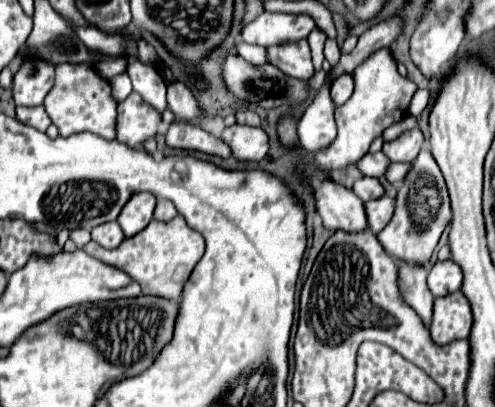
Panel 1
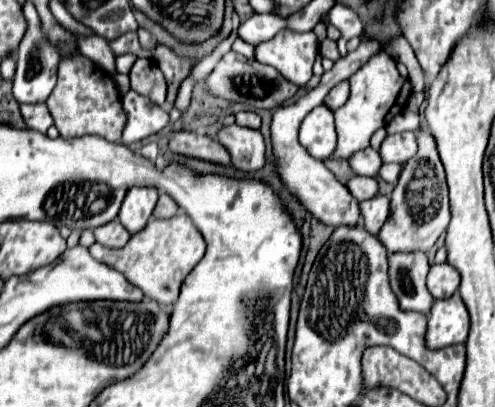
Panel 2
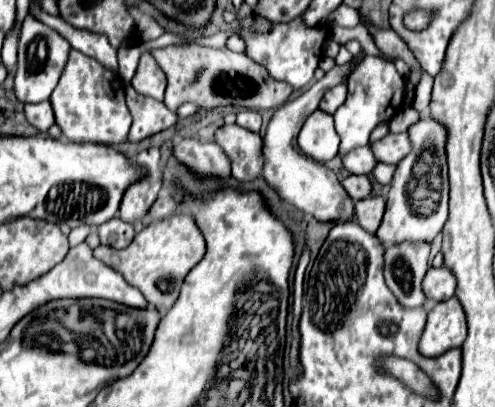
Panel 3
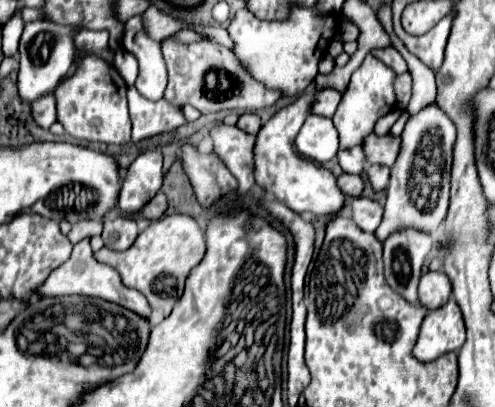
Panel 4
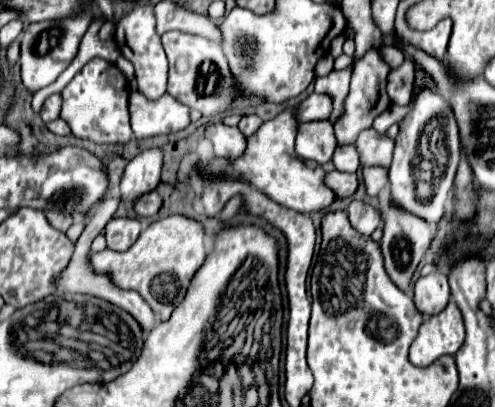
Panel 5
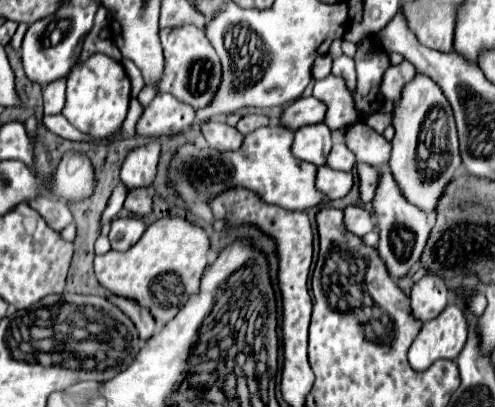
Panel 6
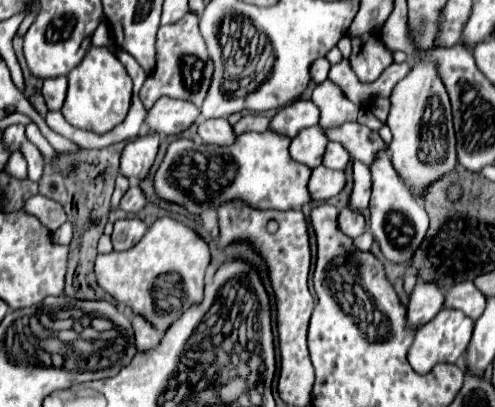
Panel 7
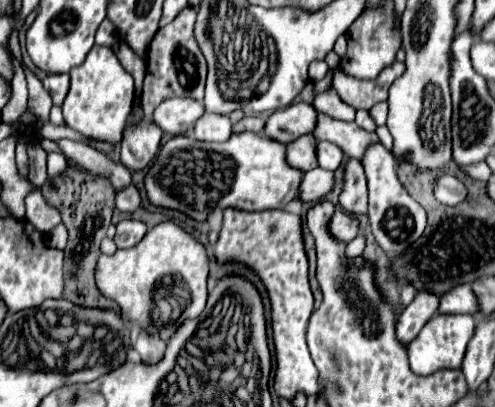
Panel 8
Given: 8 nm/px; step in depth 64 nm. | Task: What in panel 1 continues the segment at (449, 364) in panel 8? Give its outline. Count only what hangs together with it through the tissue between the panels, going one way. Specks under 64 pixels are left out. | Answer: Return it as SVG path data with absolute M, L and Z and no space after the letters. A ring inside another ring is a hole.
M460 290L444 298L436 298L434 316L430 322L430 336L434 344L444 346L454 340L468 338L470 326L472 326L470 304Z

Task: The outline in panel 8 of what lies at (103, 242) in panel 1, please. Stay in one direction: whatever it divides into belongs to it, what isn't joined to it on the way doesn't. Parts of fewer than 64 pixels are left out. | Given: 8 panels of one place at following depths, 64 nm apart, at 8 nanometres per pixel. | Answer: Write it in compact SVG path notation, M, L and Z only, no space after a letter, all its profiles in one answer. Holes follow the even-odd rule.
M122 220L116 224L116 236L114 242L118 248L132 248L146 236L146 224L138 220Z

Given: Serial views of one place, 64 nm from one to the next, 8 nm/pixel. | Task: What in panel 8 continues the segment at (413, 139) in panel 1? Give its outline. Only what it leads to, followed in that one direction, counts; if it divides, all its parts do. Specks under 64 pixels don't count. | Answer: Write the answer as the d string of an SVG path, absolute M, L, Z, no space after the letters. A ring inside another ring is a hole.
M318 112L314 136L316 140L328 140L336 144L350 158L360 158L364 154L364 148L368 148L368 144L378 142L376 134L362 130L356 122L332 120L322 112Z

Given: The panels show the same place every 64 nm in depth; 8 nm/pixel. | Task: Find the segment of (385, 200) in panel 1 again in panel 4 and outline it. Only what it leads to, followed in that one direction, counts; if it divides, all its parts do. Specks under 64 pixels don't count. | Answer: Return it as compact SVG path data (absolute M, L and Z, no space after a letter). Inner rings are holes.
M356 198L352 202L352 218L356 226L364 232L376 232L382 222L382 206L368 198Z

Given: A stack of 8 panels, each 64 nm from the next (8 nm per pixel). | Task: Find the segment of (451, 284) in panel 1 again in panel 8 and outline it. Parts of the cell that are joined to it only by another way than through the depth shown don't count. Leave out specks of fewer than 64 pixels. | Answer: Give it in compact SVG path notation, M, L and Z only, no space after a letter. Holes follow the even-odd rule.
M418 292L416 298L408 308L402 310L396 322L396 338L400 344L408 346L422 326L436 314L438 310L438 296L428 296L428 292Z

